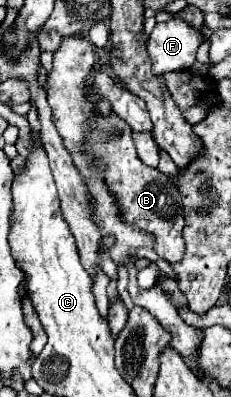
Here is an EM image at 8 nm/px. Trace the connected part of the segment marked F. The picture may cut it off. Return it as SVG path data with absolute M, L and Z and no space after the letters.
M183 18L159 22L147 42L147 52L153 58L153 70L157 74L165 74L191 68L195 64L197 48L203 40L203 32Z

